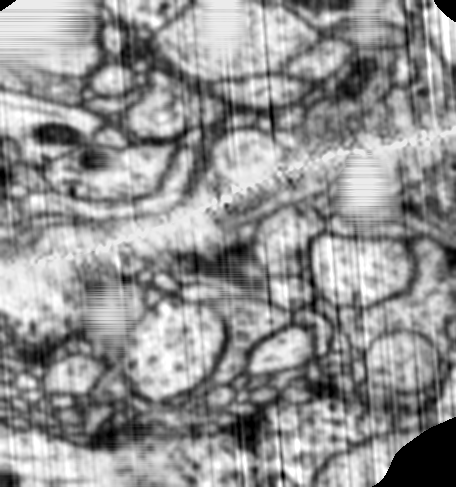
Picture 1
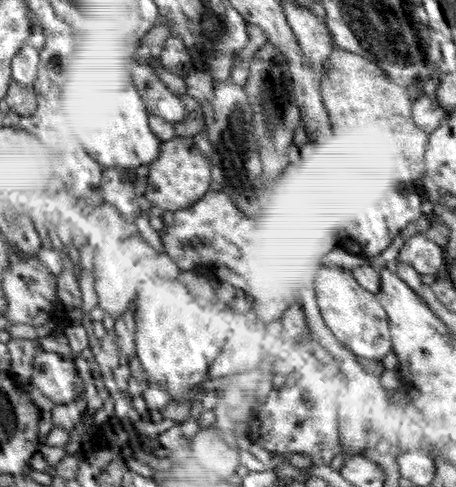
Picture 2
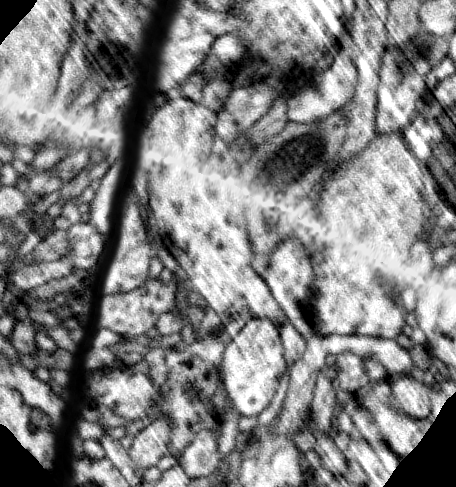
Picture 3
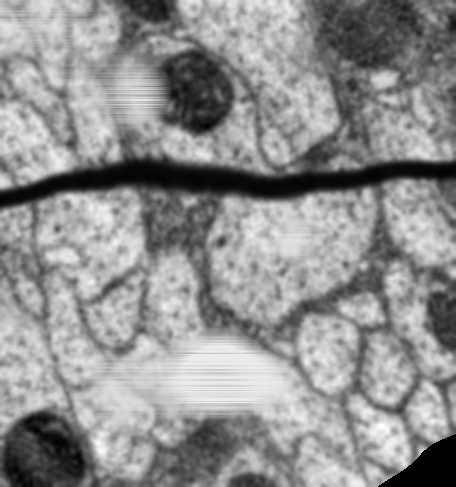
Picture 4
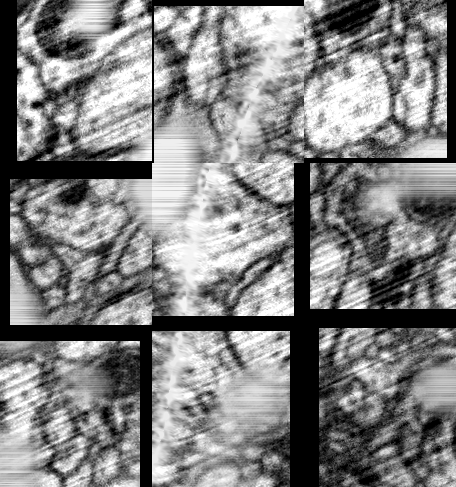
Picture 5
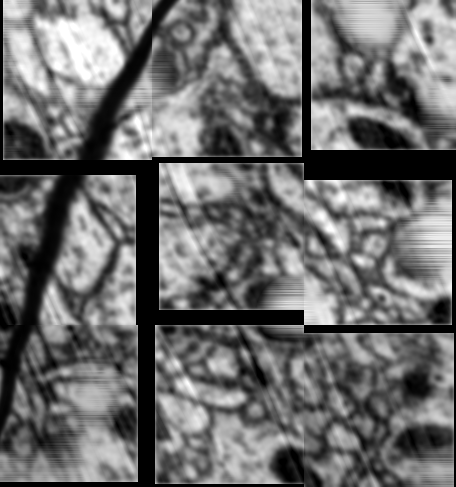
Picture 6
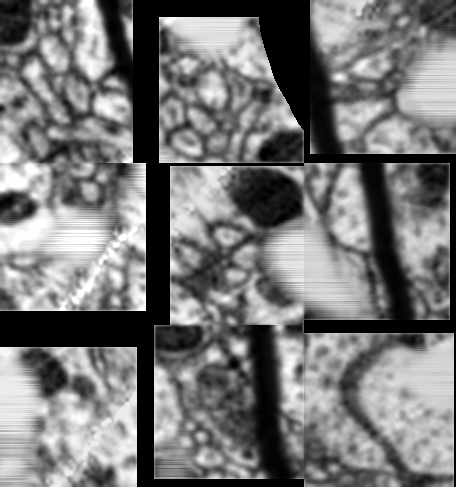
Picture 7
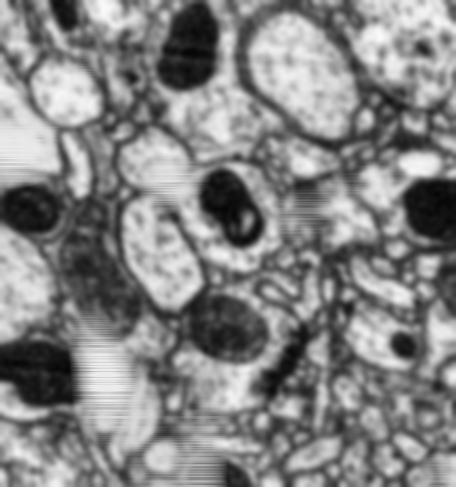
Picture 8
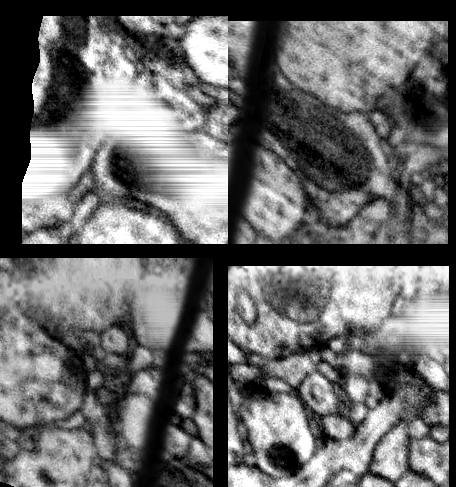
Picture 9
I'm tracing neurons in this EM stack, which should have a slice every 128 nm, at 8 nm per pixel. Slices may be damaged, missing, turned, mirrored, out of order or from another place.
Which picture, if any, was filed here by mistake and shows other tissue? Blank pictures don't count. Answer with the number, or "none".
4

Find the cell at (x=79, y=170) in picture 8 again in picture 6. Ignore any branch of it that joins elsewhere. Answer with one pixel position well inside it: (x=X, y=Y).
(x=20, y=41)

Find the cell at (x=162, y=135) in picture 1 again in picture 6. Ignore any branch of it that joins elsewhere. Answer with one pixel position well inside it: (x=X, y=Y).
(x=359, y=142)

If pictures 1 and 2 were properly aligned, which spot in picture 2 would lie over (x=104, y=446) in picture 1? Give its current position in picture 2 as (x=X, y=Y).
(x=138, y=457)

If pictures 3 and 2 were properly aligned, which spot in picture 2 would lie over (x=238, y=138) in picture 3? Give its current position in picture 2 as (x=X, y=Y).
(x=216, y=138)

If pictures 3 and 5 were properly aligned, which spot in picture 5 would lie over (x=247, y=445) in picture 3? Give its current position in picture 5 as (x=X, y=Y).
(x=37, y=382)

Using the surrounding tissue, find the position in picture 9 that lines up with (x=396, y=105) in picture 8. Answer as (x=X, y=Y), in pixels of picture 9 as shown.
(x=84, y=380)

